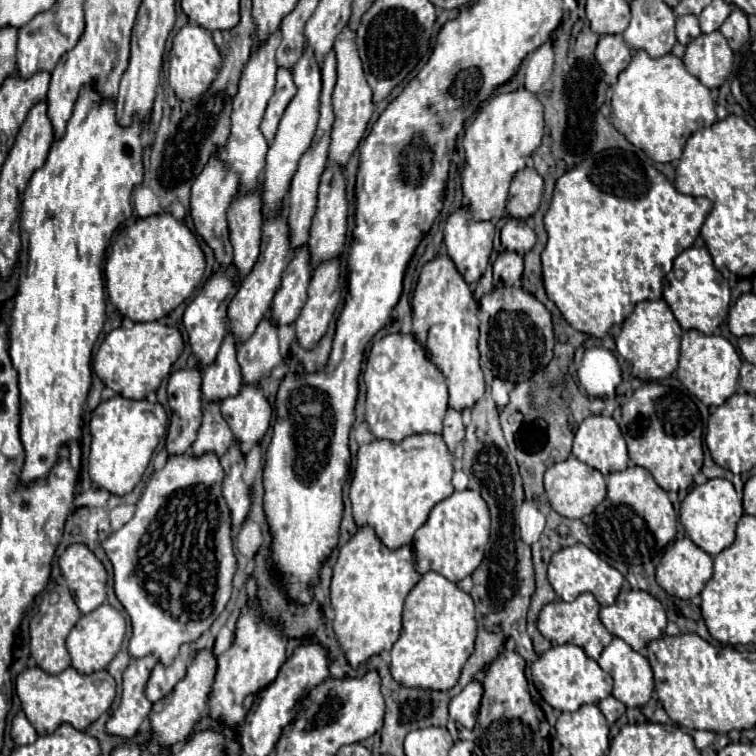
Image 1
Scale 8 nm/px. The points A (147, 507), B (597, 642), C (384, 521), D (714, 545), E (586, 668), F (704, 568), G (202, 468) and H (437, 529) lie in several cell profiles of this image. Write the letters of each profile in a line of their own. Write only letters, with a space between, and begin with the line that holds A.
A G
B
C
D
E
F
H

